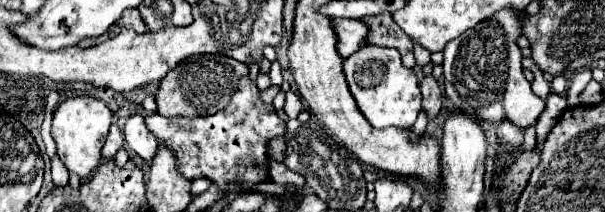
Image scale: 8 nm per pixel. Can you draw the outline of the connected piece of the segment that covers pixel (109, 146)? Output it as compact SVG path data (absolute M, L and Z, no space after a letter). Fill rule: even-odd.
M113 124L111 130L109 130L109 136L107 136L107 140L105 140L103 152L101 152L101 154L103 154L103 160L113 160L115 152L117 152L121 146L123 146L123 134L121 134L119 126Z

